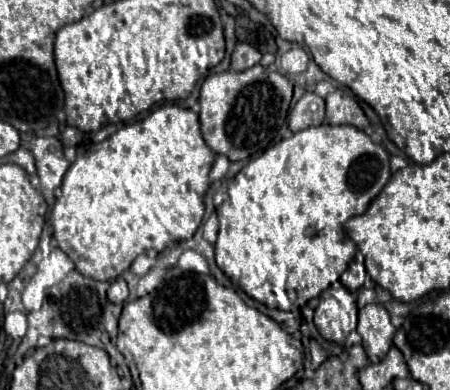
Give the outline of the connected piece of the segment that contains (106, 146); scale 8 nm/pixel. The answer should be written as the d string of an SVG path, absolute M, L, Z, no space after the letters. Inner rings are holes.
M161 104L159 108L155 108L147 118L133 122L133 124L125 124L121 126L113 136L109 136L103 142L97 144L81 144L77 146L77 158L75 162L69 166L67 174L63 176L63 184L61 184L61 198L55 202L53 212L51 212L51 226L53 226L53 238L57 240L57 246L67 252L67 256L71 256L75 268L83 274L83 276L91 276L93 280L115 280L119 278L125 270L129 270L131 262L139 256L139 254L147 254L149 250L161 252L165 246L179 242L179 240L189 240L195 230L201 226L203 220L203 194L209 188L209 170L211 164L215 160L215 152L205 144L201 130L199 130L199 116L189 110L189 108L181 108L177 104Z

